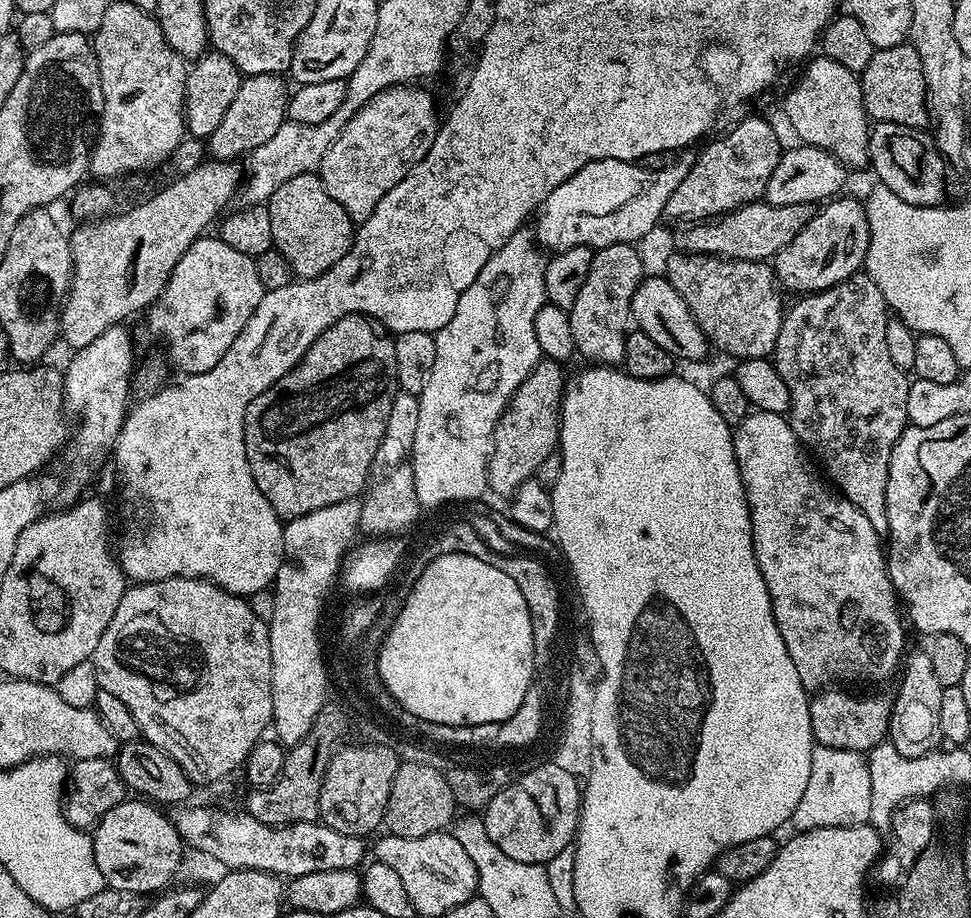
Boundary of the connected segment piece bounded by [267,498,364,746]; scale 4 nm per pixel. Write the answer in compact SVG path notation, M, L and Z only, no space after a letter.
M360 498L334 502L334 506L322 506L322 510L310 510L310 514L291 517L284 524L284 561L274 581L274 614L267 626L270 634L274 698L271 727L274 732L276 728L275 739L285 746L302 742L302 738L310 734L316 715L326 706L327 700L324 699L328 696L329 665L326 663L326 648L324 652L323 646L320 645L320 615L324 612L324 599L327 598L332 583L341 575L344 557L357 543L363 505L364 501Z

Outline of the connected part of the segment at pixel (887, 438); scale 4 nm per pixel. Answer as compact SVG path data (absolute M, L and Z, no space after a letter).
M866 274L851 276L825 292L804 294L797 300L800 301L784 313L774 353L778 374L782 374L782 382L790 389L792 429L840 495L866 514L876 532L887 533L886 478L890 474L892 448L909 427L906 394L910 383L906 372L890 358L886 346L886 326L890 319L888 303L882 298L882 290L878 290Z

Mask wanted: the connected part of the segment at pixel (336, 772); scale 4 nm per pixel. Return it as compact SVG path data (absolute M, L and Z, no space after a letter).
M372 742L363 743L352 744L349 748L340 746L333 752L320 791L319 819L326 826L330 826L342 834L367 837L368 832L374 831L376 827L379 829L383 825L386 802L390 798L390 786L394 782L394 774L400 768L402 760L394 750L388 749L384 745Z

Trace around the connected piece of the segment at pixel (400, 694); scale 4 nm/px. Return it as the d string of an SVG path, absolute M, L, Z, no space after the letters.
M446 553L437 555L428 564L424 573L416 577L416 584L405 598L396 620L389 629L376 657L377 670L385 690L403 708L409 716L415 716L425 725L430 723L444 724L454 728L472 728L480 723L502 723L510 718L522 706L526 699L526 690L533 680L534 668L534 630L531 626L530 611L527 610L526 599L523 598L516 581L507 574L502 574L498 565L482 562L479 558L462 553Z

